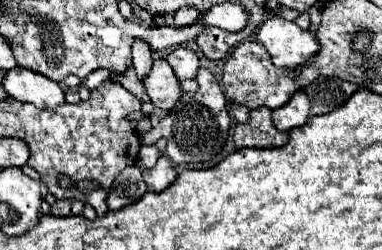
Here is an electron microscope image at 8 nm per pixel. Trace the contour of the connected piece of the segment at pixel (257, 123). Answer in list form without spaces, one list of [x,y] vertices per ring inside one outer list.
[[[255,107],[247,123],[239,123],[233,133],[235,147],[281,147],[287,143],[287,133],[277,131],[271,121],[271,109]]]

